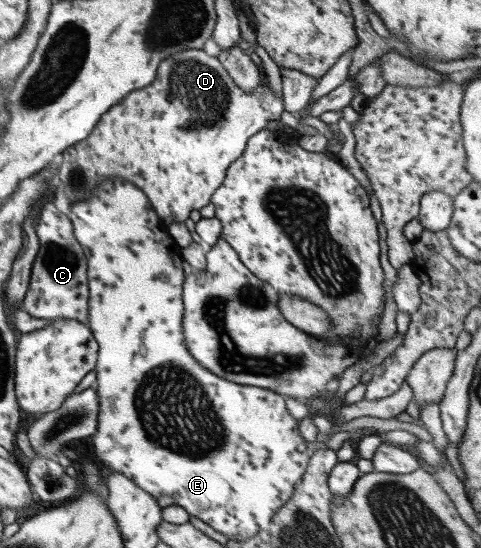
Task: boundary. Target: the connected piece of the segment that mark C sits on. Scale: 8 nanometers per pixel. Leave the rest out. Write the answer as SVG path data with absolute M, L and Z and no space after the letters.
M49 200L39 209L34 233L37 235L39 248L31 265L29 282L21 303L22 309L36 319L68 318L86 323L87 261L80 244L73 236L72 223Z

